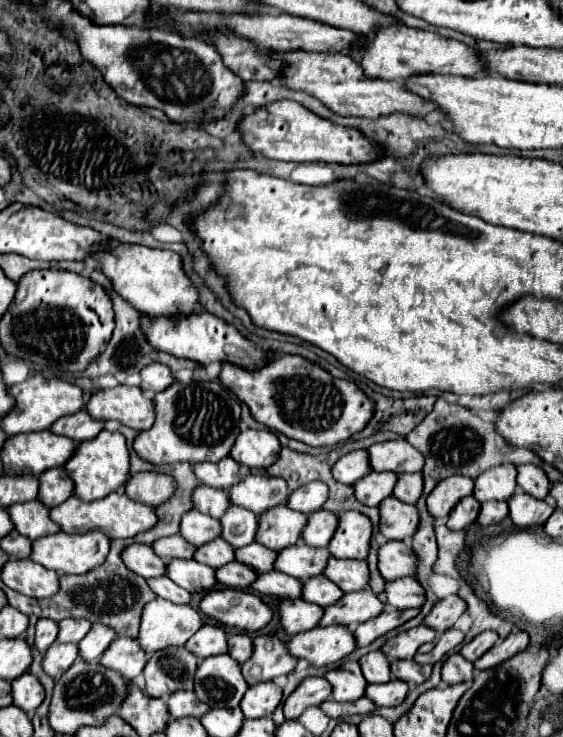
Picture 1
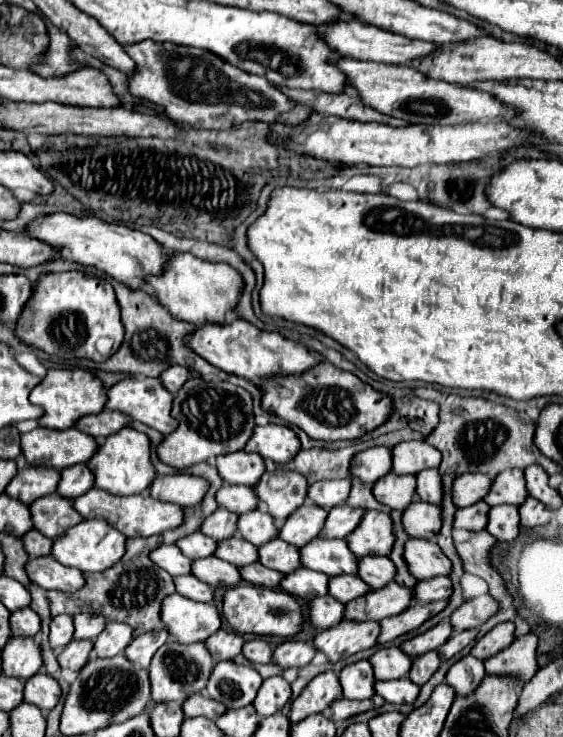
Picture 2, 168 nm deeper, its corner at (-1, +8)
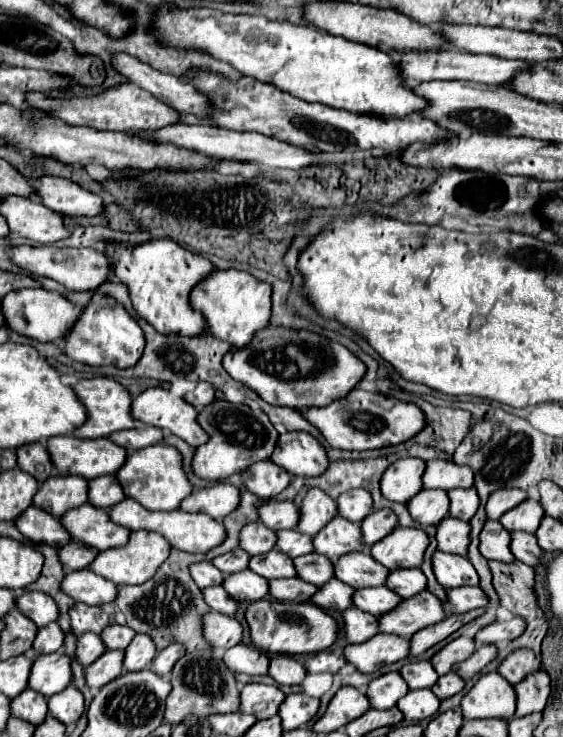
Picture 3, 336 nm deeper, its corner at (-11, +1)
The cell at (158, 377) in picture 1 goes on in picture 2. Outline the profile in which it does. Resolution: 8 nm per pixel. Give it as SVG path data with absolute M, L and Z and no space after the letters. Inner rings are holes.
M169 366L169 368L163 370L161 376L159 376L161 384L163 384L171 394L175 394L175 392L185 384L187 378L189 378L189 370L187 370L185 366Z

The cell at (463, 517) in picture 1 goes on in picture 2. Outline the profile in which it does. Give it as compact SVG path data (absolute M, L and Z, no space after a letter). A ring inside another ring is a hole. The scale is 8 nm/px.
M483 500L467 508L457 508L453 528L465 528L471 532L483 530L487 526L487 512L489 512L489 506Z

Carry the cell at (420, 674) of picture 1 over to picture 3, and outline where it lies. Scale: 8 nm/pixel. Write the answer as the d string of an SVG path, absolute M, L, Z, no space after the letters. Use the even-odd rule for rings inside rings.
M447 673L443 677L439 677L439 681L431 687L431 691L443 701L443 699L449 699L453 695L457 695L461 689L465 687L465 681L457 675L457 673Z

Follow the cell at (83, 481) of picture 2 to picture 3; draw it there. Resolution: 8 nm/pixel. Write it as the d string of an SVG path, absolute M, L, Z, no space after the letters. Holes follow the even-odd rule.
M115 475L97 477L95 481L89 481L89 503L101 509L111 509L111 505L117 505L125 499L123 487L119 485Z

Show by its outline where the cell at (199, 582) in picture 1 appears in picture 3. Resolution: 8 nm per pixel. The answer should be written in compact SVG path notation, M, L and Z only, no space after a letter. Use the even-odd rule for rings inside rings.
M239 571L225 577L223 587L237 601L259 601L269 595L269 581L253 571Z

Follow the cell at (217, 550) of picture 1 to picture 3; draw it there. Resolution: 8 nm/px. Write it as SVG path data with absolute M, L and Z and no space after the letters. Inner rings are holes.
M273 549L265 555L251 557L251 571L259 573L265 579L281 579L281 577L297 577L293 559L285 553Z

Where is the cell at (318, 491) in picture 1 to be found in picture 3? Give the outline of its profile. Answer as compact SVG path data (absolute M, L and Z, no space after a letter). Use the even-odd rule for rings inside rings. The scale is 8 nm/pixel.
M353 489L337 499L337 507L339 507L339 515L343 515L353 523L361 523L363 517L367 517L373 511L373 499L369 491Z

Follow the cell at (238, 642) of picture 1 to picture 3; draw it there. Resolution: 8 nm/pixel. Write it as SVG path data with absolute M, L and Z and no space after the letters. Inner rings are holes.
M273 657L271 665L269 665L269 675L279 683L279 685L301 685L307 669L303 663L295 661L293 657Z

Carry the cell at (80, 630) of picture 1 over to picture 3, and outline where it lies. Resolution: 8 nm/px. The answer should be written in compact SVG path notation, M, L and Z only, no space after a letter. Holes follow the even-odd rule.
M109 625L103 629L101 639L107 645L107 649L127 649L127 645L133 641L137 633L123 625Z

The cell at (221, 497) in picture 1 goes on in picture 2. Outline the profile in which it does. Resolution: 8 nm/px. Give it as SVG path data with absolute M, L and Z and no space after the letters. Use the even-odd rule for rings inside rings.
M221 486L215 494L215 500L221 508L227 508L229 512L243 514L253 508L257 508L257 496L251 486Z

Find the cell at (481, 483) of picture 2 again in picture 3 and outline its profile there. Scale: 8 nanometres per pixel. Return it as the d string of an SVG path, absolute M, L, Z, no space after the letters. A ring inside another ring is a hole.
M499 489L499 491L491 493L491 497L487 501L487 515L489 515L489 519L499 519L503 513L507 513L507 509L521 505L527 499L529 499L529 495L521 489Z

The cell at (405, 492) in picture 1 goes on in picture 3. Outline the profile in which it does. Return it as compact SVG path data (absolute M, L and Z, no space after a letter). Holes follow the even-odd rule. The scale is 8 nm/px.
M453 489L449 491L451 499L451 517L461 521L471 521L479 509L479 495L473 489Z

